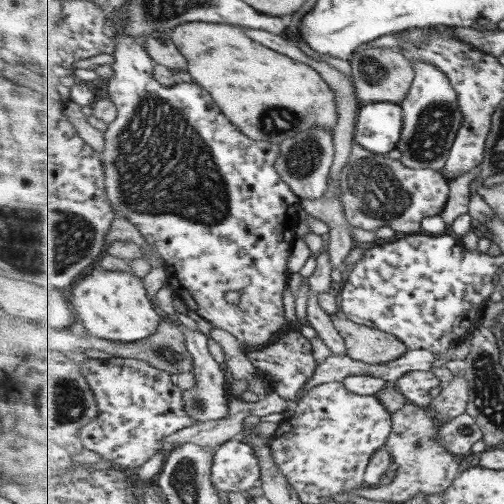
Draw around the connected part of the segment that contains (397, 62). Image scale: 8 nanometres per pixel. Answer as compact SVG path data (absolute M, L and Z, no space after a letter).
M359 48L348 61L352 68L352 79L361 104L377 101L393 101L401 103L410 94L410 88L416 78L414 64L409 62L399 51L383 48Z

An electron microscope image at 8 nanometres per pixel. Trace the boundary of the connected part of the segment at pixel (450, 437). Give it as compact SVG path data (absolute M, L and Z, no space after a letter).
M465 413L442 424L439 437L449 452L462 457L470 453L475 442L483 440L484 434L476 418Z

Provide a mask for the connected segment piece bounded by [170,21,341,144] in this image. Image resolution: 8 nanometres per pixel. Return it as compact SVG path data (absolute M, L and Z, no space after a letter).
M196 21L184 23L170 31L175 45L188 58L187 71L192 80L211 92L211 96L221 104L221 110L237 129L253 140L282 143L288 138L297 136L301 128L311 128L315 124L327 126L329 130L337 128L337 120L341 120L338 104L335 102L335 91L327 86L327 82L321 78L317 70L303 62L295 62L293 58L279 54L275 50L265 48L263 44L249 38L245 32L241 32L239 26L217 23L212 21Z

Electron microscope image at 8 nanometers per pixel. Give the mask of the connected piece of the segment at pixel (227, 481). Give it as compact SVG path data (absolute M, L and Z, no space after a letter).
M236 437L217 448L212 465L212 482L224 493L257 487L262 478L259 457L248 443Z

